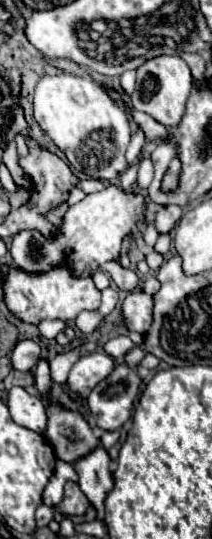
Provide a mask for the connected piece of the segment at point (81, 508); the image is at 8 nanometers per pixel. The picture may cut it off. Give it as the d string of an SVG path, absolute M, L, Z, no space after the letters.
M67 480L67 482L65 482L65 496L63 496L63 502L55 508L55 512L81 516L81 514L85 514L87 506L89 506L89 500L87 500L87 496L81 492L79 484Z

